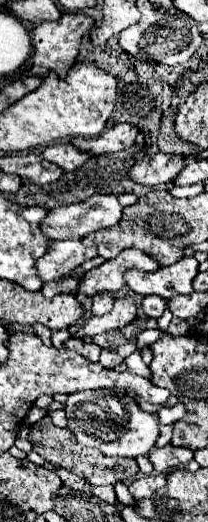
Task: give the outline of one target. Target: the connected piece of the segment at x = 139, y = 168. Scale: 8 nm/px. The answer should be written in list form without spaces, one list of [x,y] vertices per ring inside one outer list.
[[[155,153],[155,155],[145,155],[143,159],[139,159],[129,169],[129,177],[135,183],[153,187],[153,185],[173,181],[183,167],[185,167],[185,157],[183,155]]]

